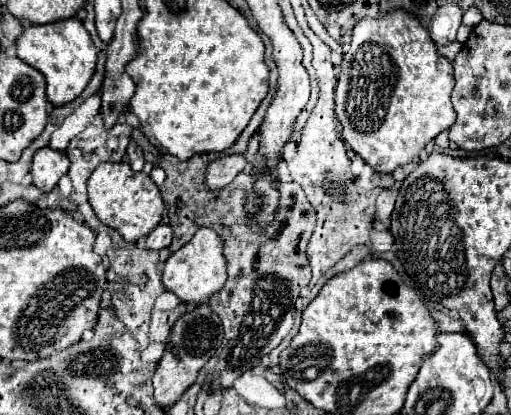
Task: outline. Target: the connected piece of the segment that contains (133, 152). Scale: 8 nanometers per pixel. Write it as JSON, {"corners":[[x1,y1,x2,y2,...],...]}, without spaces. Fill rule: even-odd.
{"corners":[[130,142,130,146,128,146,128,162,130,162,134,172,142,172,144,156,142,156,142,150,134,142]]}

